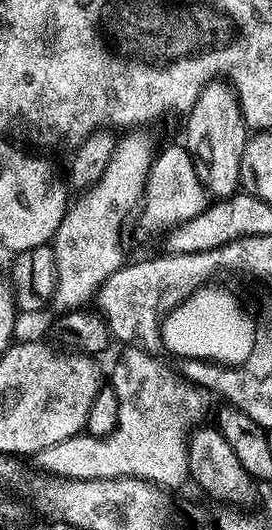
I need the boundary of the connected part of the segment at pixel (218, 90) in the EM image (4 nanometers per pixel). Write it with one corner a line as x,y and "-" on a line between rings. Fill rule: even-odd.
214,81
204,87
196,104
186,113
188,124
184,131
188,134
186,146
192,155
194,169
209,196
224,201
241,186
240,170
243,153
250,138
250,128
244,124
240,112
240,102
236,93
225,82

